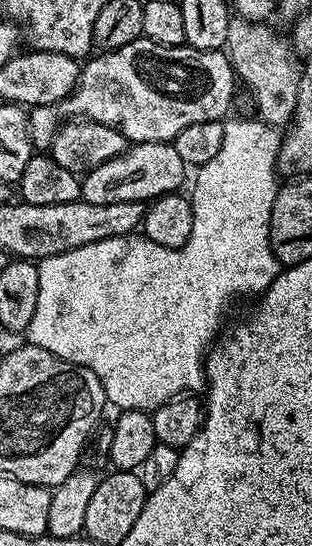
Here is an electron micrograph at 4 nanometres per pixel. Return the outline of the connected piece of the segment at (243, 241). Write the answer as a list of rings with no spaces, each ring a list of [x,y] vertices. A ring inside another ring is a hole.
[[[250,117],[251,119],[231,119],[228,118],[226,122],[223,123],[223,128],[225,129],[225,141],[221,141],[221,150],[213,156],[210,161],[205,161],[205,165],[198,168],[194,172],[195,175],[195,188],[189,191],[189,198],[191,200],[191,208],[193,209],[193,233],[189,233],[189,241],[185,241],[185,245],[181,245],[177,249],[165,249],[165,245],[157,245],[153,241],[149,241],[146,235],[142,233],[132,233],[130,235],[122,235],[121,237],[109,237],[105,241],[93,241],[93,245],[81,245],[77,249],[69,249],[65,253],[57,253],[53,257],[45,257],[44,259],[38,260],[37,266],[39,269],[39,288],[37,289],[37,310],[33,312],[33,321],[29,321],[25,332],[26,342],[33,347],[40,347],[45,349],[49,353],[53,353],[57,357],[61,357],[65,361],[69,361],[73,365],[78,367],[84,367],[89,369],[96,377],[101,381],[101,385],[105,389],[105,397],[107,398],[108,404],[119,411],[146,411],[148,413],[153,413],[161,405],[165,405],[169,400],[176,397],[182,396],[184,393],[193,393],[189,391],[199,391],[202,392],[205,387],[205,356],[209,348],[214,344],[217,336],[220,334],[221,328],[219,326],[223,323],[223,310],[231,303],[231,298],[234,295],[252,295],[252,297],[258,297],[263,294],[263,292],[269,289],[269,285],[274,279],[279,276],[281,270],[281,264],[278,257],[273,253],[271,248],[271,238],[269,237],[269,221],[271,220],[271,210],[273,209],[273,201],[275,200],[275,193],[277,190],[277,172],[275,170],[275,162],[279,156],[279,145],[281,142],[281,135],[276,128],[271,127],[268,123],[263,122],[262,119],[258,117]]]

